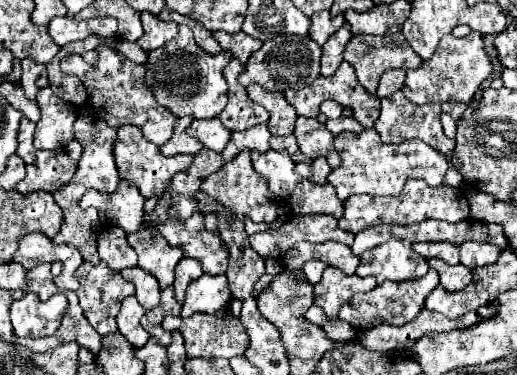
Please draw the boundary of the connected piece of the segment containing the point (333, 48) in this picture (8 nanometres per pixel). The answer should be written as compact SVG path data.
M344 23L344 25L326 41L326 45L322 45L322 59L320 59L320 63L322 63L322 75L324 75L324 77L330 77L330 75L338 69L338 65L342 63L342 51L344 51L344 47L346 47L346 43L348 43L350 37L352 37L350 25Z

